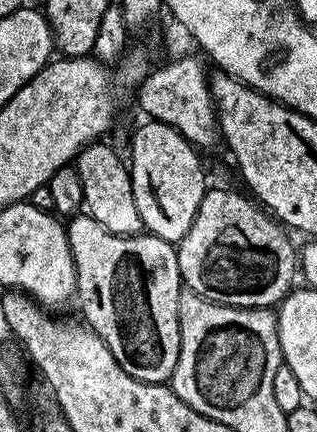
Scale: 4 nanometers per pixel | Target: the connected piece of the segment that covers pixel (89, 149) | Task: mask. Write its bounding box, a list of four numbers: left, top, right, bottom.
[75,140,142,234]

